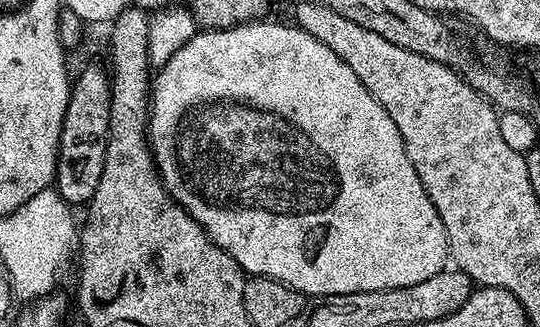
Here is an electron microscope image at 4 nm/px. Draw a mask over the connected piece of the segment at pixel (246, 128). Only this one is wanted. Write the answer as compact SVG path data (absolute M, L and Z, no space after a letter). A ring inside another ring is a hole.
M256 19L228 29L196 32L162 65L159 74L154 74L147 135L161 180L171 198L186 213L191 214L198 225L202 225L213 243L226 251L243 268L244 274L272 277L311 299L393 287L413 287L413 283L421 283L437 275L449 261L445 227L421 179L417 179L417 171L413 171L409 155L405 155L405 147L401 145L401 131L397 131L393 119L389 119L389 111L385 111L385 107L381 107L381 103L369 95L365 83L353 75L353 67L333 55L325 43L313 39L313 35L294 23L278 25L271 20Z

